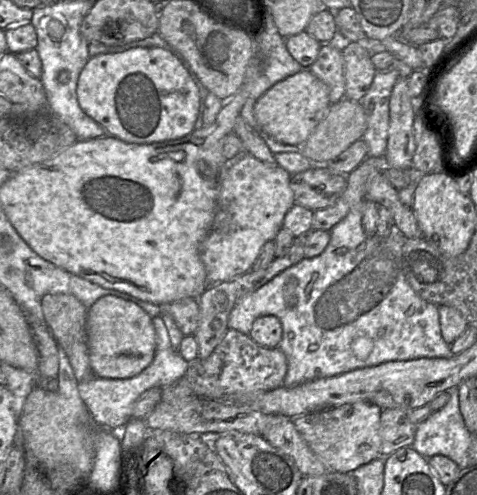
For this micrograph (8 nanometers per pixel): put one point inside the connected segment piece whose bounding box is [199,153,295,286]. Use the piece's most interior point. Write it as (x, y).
(254, 198)

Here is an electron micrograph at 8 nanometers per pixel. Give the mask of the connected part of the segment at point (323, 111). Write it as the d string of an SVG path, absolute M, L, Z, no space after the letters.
M309 69L273 85L255 103L254 115L262 129L281 143L301 146L327 114L331 102L328 87Z

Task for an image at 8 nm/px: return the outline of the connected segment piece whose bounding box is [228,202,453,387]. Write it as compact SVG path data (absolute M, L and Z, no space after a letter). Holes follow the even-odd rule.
M363 202L358 203L351 208L346 217L330 230L331 239L320 255L313 258L303 258L298 263L283 270L257 290L240 298L229 314L228 328L235 329L246 335L249 335L254 320L260 316L274 315L280 320L282 324L282 339L278 347L285 354L288 362L287 374L282 384L284 387L294 387L315 379L333 377L351 370L376 366L388 361L404 361L417 358L450 358L453 356L450 349L451 346L445 342L441 334L439 305L423 300L413 290L406 279L403 268L403 246L407 238L401 233L396 225L392 227L390 234L386 237L380 237L376 234L368 235L363 228L362 217ZM291 278L294 278L297 281L295 291L297 304L294 307L287 306L283 296L283 287Z

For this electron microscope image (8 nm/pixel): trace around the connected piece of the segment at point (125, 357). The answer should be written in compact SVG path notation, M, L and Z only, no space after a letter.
M110 295L99 298L87 310L86 337L91 367L101 378L132 378L150 365L156 352L156 334L149 314L132 302Z

